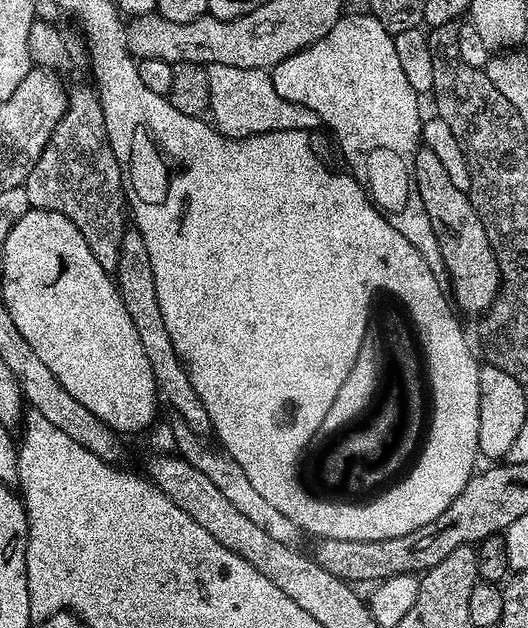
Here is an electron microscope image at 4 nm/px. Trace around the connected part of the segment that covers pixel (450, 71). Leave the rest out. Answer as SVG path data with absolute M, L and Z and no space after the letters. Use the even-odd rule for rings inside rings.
M459 23L443 24L437 28L429 27L427 33L430 59L434 65L434 86L431 95L436 96L435 115L440 116L442 122L446 122L446 126L450 126L451 129L460 128L470 114L474 116L478 110L486 110L486 108L478 108L478 102L482 96L488 96L488 100L494 104L498 92L494 90L494 82L488 80L488 75L482 68L475 68L462 62L458 50Z

